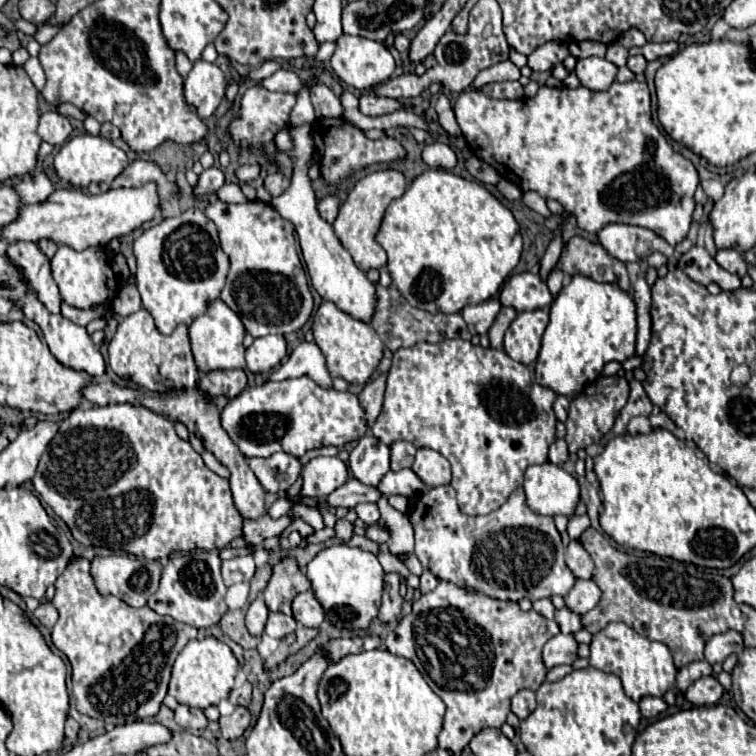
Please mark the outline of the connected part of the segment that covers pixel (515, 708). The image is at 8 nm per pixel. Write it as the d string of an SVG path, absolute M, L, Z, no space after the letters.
M522 689L512 699L512 713L516 713L518 719L526 719L536 709L536 697L534 691Z

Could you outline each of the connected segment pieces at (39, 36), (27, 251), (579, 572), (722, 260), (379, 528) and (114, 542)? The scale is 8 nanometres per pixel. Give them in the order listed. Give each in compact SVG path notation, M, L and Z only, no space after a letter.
M46 23L46 25L42 25L42 27L38 29L38 33L36 33L34 39L36 39L40 45L44 45L44 43L48 43L60 29L62 29L60 23L58 23L58 25L50 25L50 23Z
M24 241L12 243L8 245L6 255L12 261L12 265L16 265L20 273L24 273L24 281L28 281L36 297L40 297L40 303L50 313L60 313L62 299L58 293L58 285L54 283L52 273L50 273L50 259L42 255L38 245L24 243Z
M570 541L568 549L566 549L566 565L570 567L570 571L578 579L590 579L592 577L594 563L592 563L590 555L586 553L586 549L580 545L580 541Z
M736 249L718 251L718 253L716 253L716 263L718 263L722 269L726 269L726 271L738 275L738 277L744 277L744 275L748 273L748 269L746 269L746 265L744 265L742 253L738 253Z
M380 521L376 527L372 527L372 525L366 525L366 533L364 533L368 539L372 539L374 543L388 543L388 539L390 539L390 531L388 531L388 527Z
M120 403L120 405L106 405L106 407L92 405L92 407L74 409L66 419L62 419L56 437L48 443L48 449L44 451L44 455L38 463L36 475L32 477L32 485L34 485L36 493L52 507L52 511L68 525L68 529L72 531L72 537L82 545L108 547L114 551L126 551L126 553L132 553L136 557L146 557L146 559L164 559L176 551L188 553L192 549L206 549L206 551L224 549L234 537L242 535L242 517L234 507L228 479L218 477L214 471L210 471L206 467L200 453L196 453L188 441L184 441L176 435L174 425L168 417L164 417L160 413L152 413L152 409L144 409L142 405Z

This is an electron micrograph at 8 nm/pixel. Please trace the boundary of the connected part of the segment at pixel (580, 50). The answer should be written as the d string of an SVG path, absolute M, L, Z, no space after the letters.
M572 41L568 45L568 51L570 55L574 55L576 59L582 59L582 57L604 57L606 53L606 45L604 43L598 43L598 41Z

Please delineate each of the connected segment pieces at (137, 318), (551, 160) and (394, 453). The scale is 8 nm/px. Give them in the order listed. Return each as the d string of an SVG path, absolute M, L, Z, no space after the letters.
M140 309L120 321L116 335L108 345L108 353L110 369L118 377L130 379L138 387L154 393L168 393L172 389L194 389L200 375L190 351L188 327L178 325L172 335L162 335L146 309Z
M614 81L612 87L608 91L590 91L586 87L576 87L576 89L568 89L568 87L540 87L538 93L530 99L518 99L518 101L500 101L500 99L490 99L486 97L482 91L476 89L468 89L462 91L460 97L454 103L454 115L456 121L462 129L462 135L466 137L466 143L470 147L470 151L480 157L482 161L486 161L488 165L492 165L502 177L506 177L508 181L516 183L522 191L538 191L544 199L556 199L568 213L576 215L578 219L578 227L590 233L598 233L600 229L604 229L610 223L628 223L628 225L640 225L646 229L652 229L654 233L662 235L672 247L676 243L680 243L692 223L692 211L694 211L694 191L698 187L698 171L694 169L694 165L682 157L680 153L676 153L672 149L672 145L666 141L666 137L658 131L658 127L652 123L652 111L650 111L650 91L646 83L638 83L638 81L628 81L628 83L618 83Z
M396 441L390 447L390 469L400 471L404 467L410 467L416 455L416 447L408 441Z

